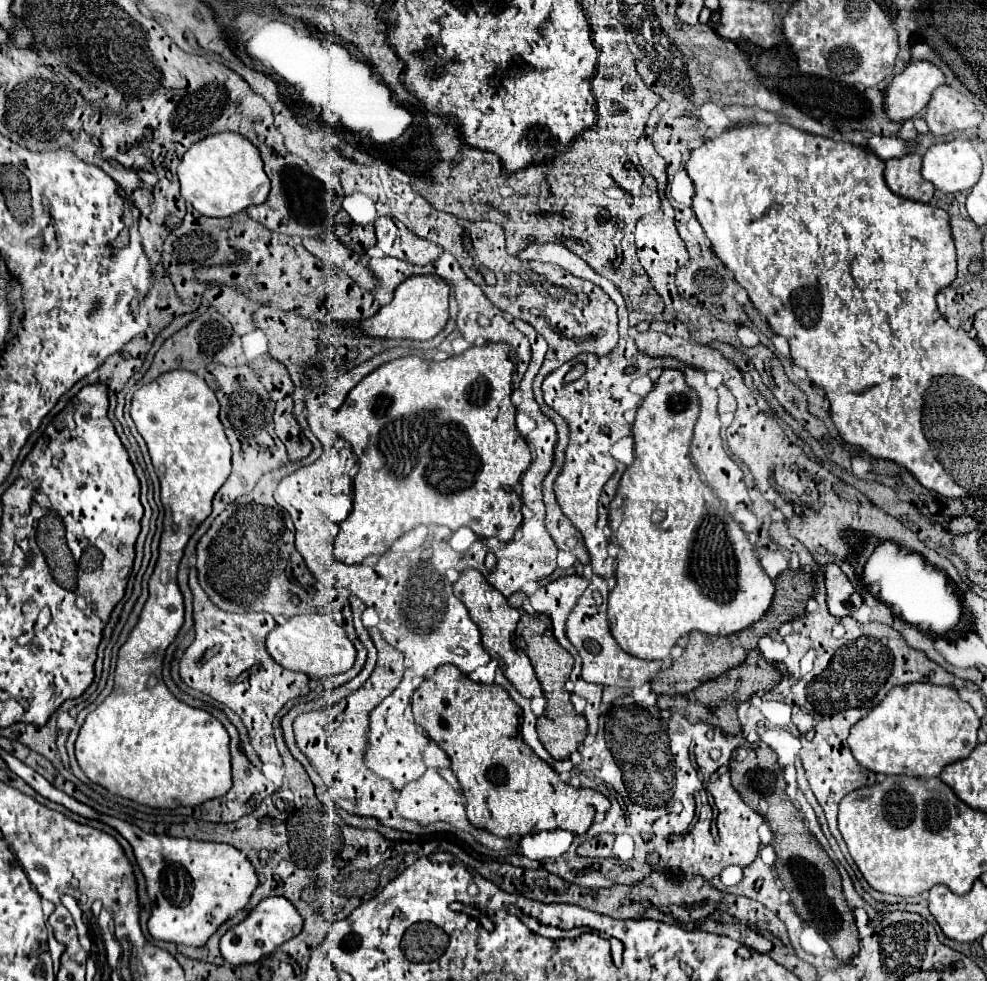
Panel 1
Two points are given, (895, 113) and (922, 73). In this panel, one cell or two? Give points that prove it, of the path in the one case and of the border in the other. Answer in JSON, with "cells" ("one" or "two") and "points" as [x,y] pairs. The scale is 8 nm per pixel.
{"cells":"one","points":[[908,95]]}

